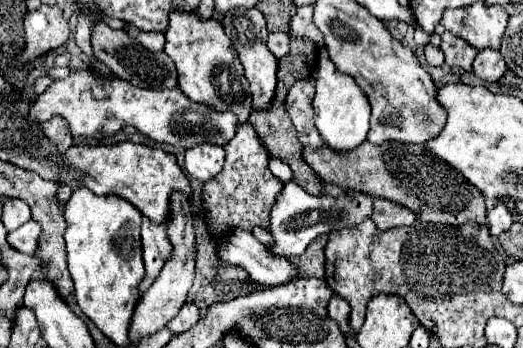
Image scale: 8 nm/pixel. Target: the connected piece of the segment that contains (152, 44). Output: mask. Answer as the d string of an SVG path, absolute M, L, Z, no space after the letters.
M127 25L127 33L137 39L145 49L149 51L163 51L163 45L165 45L165 37L161 33L143 33L143 31L137 31L133 25Z

